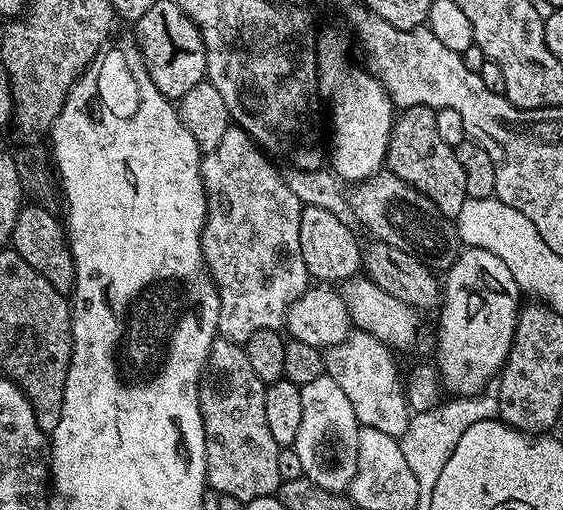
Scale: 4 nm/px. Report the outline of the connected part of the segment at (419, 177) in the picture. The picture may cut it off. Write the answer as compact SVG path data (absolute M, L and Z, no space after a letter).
M408 107L395 118L390 130L385 166L400 181L408 181L437 205L444 217L457 220L467 199L464 189L464 169L456 161L454 148L440 138L436 129L437 110L433 107Z

